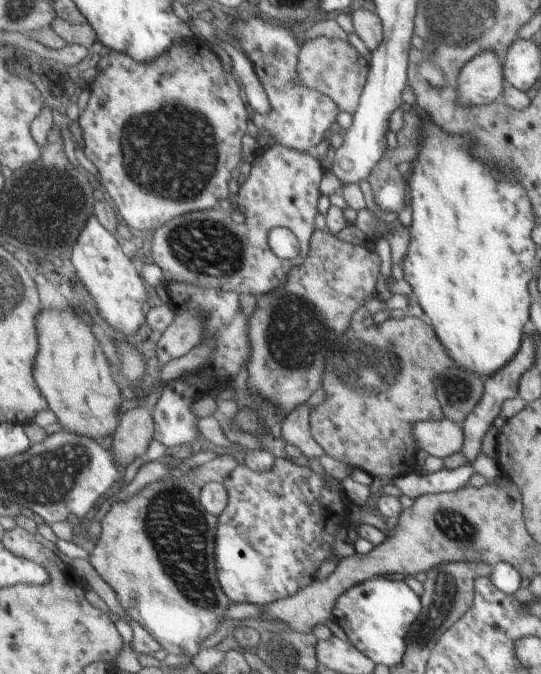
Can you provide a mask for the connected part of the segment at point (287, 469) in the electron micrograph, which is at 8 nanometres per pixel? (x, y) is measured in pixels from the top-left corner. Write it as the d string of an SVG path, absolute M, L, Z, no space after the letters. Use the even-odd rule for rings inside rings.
M274 457L273 466L268 471L253 472L245 465L238 463L237 466L223 479L221 483L226 490L226 505L219 513L217 536L215 537L215 566L218 570L218 582L221 589L226 592L227 598L233 603L249 603L263 607L273 601L282 600L285 597L293 597L299 589L310 585L313 580L313 572L319 568L319 564L327 558L331 558L331 542L333 536L341 524L341 518L345 518L345 502L339 496L339 490L327 484L327 480L332 480L325 473L315 473L307 467L303 461L290 460L289 458Z

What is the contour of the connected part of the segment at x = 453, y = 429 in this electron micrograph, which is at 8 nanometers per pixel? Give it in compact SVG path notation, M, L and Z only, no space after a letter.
M449 419L418 421L412 425L418 449L444 459L459 453L463 446L462 427Z

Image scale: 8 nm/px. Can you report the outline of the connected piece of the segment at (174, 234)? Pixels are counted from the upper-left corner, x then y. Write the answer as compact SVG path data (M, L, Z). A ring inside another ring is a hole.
M274 143L270 148L259 149L252 162L248 180L240 191L226 202L212 209L188 212L155 229L151 239L152 258L155 266L162 272L164 282L175 281L190 283L208 289L219 288L223 291L246 292L255 295L266 293L279 285L286 274L302 263L305 256L305 240L313 233L313 214L317 213L315 202L320 195L317 190L321 178L321 168L315 156ZM271 228L289 229L300 243L297 256L280 259L273 254L268 245L268 232Z

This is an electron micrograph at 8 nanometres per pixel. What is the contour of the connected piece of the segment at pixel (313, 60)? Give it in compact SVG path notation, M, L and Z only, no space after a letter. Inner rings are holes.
M317 37L303 41L302 48L298 50L299 84L310 86L327 95L336 104L339 113L352 115L355 112L367 76L369 63L352 45L342 39Z

